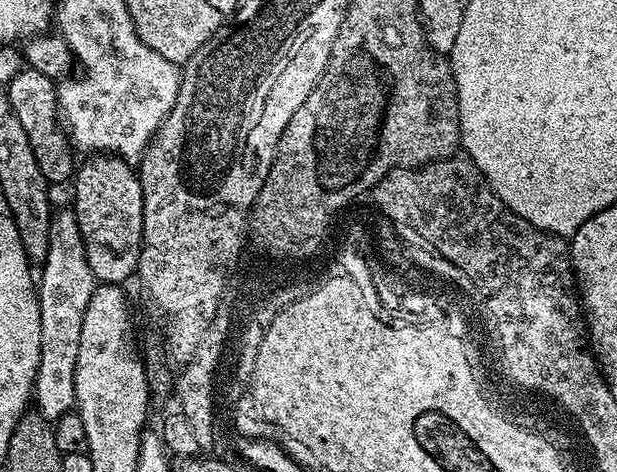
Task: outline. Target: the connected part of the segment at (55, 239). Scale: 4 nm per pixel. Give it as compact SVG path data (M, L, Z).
M66 207L54 214L51 222L51 242L47 260L37 277L39 310L41 311L41 355L37 363L34 408L45 420L54 422L61 415L75 409L75 376L77 375L77 351L81 348L81 322L85 319L85 307L93 295L97 280L86 258L85 243L78 229L75 211Z

